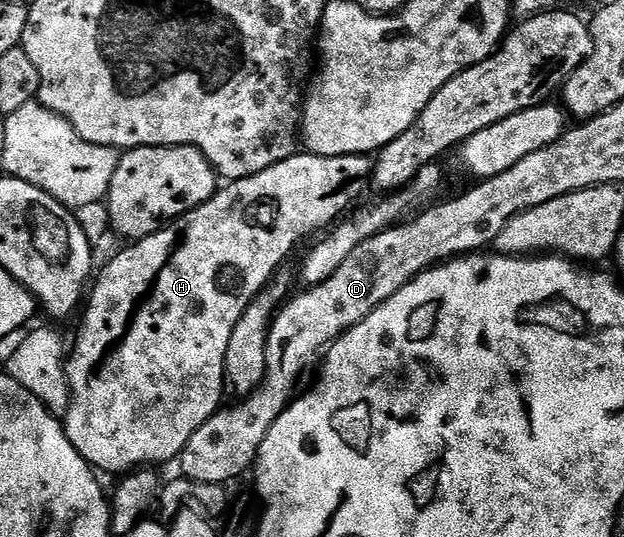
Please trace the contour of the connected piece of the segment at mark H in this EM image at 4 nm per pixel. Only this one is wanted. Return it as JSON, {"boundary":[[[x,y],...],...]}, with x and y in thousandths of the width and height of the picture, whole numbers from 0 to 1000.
{"boundary":[[[479,283],[410,328],[357,345],[332,376],[321,380],[313,391],[304,391],[293,406],[280,406],[277,413],[261,421],[244,439],[210,449],[204,456],[208,458],[204,466],[192,467],[163,505],[159,501],[154,523],[141,547],[138,587],[131,592],[125,631],[120,633],[119,644],[115,637],[115,650],[106,670],[106,706],[112,717],[112,758],[106,769],[103,791],[109,819],[122,834],[127,849],[152,877],[171,875],[176,883],[189,883],[188,886],[200,886],[223,872],[252,870],[252,860],[272,860],[277,853],[280,858],[301,827],[301,819],[308,819],[308,804],[314,804],[314,797],[321,797],[340,773],[348,771],[357,754],[365,633],[372,633],[372,616],[383,601],[385,588],[391,588],[391,581],[401,572],[409,551],[438,521],[447,503],[460,493],[458,479],[482,454],[484,443],[506,434],[508,428],[521,430],[530,415],[546,408],[553,400],[548,397],[561,384],[561,369],[577,367],[580,352],[595,345],[598,328],[599,302],[585,287],[506,291],[495,283]]]}

